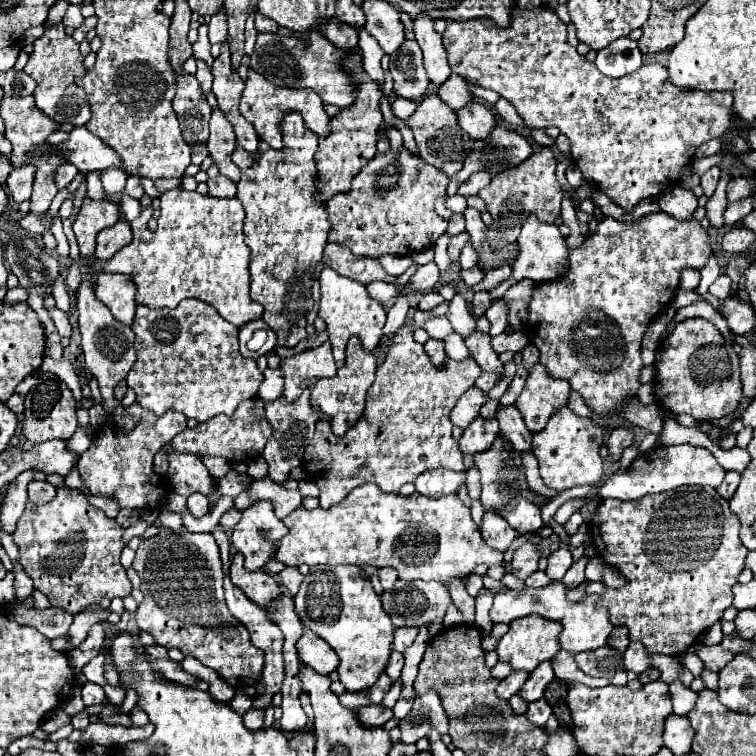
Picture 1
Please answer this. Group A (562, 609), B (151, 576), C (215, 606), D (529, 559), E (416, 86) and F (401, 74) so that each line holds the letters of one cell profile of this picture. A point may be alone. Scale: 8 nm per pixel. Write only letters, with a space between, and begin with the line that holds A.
A
B C
D
E F

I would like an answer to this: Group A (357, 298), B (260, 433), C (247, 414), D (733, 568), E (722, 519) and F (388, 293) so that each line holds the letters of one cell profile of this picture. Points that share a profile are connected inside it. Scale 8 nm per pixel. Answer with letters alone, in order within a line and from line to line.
A
B C
D E
F

